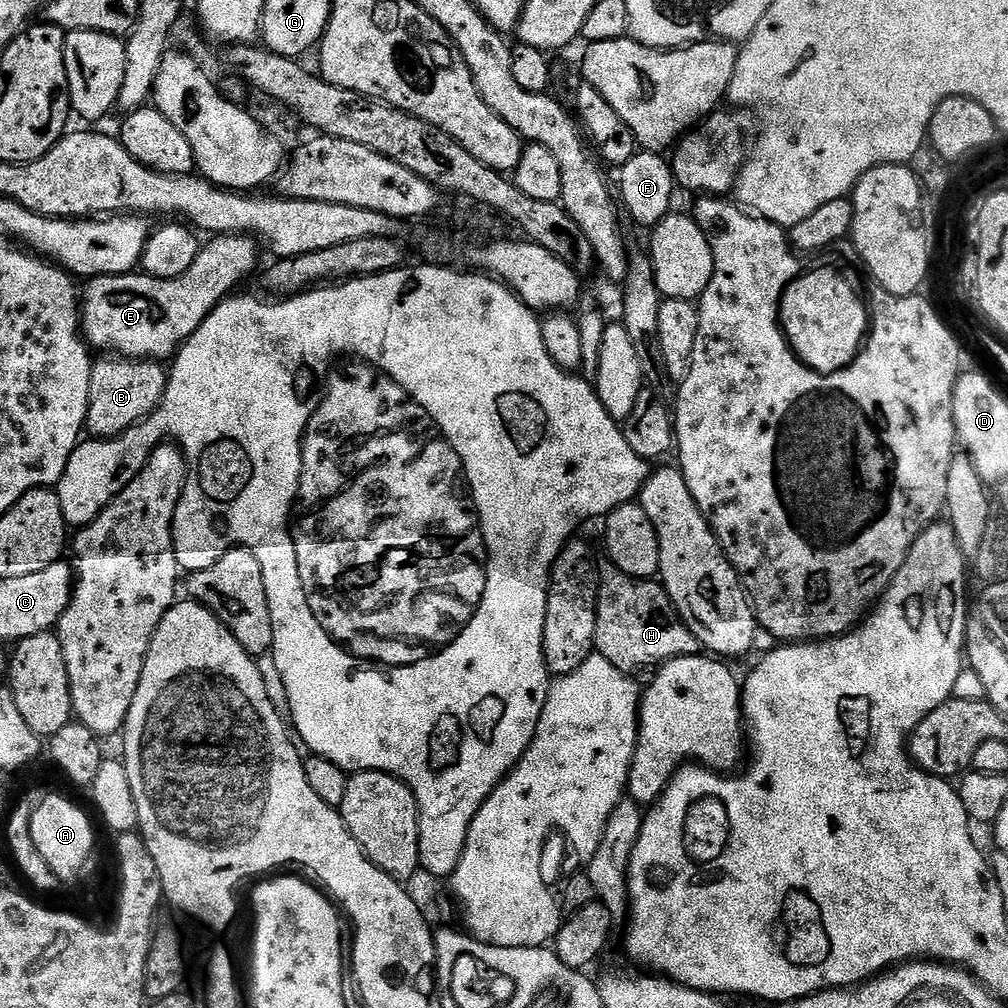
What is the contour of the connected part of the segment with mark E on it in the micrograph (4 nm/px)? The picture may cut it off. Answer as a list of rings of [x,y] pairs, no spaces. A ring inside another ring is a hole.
[[[218,236],[209,241],[201,247],[194,266],[178,278],[159,280],[147,274],[91,277],[82,288],[85,341],[93,349],[105,348],[105,353],[129,360],[164,362],[175,357],[221,300],[235,293],[256,268],[258,244],[253,237]]]

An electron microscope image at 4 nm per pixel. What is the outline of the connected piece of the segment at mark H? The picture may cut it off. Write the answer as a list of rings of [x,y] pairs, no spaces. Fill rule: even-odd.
[[[610,562],[601,563],[599,569],[600,589],[596,599],[595,651],[602,658],[606,658],[606,662],[614,662],[614,666],[618,666],[618,670],[623,672],[637,674],[636,672],[642,671],[643,668],[655,669],[666,660],[701,655],[702,646],[698,642],[698,638],[678,614],[674,602],[670,602],[663,584],[655,579],[635,580],[622,570],[618,570]]]

